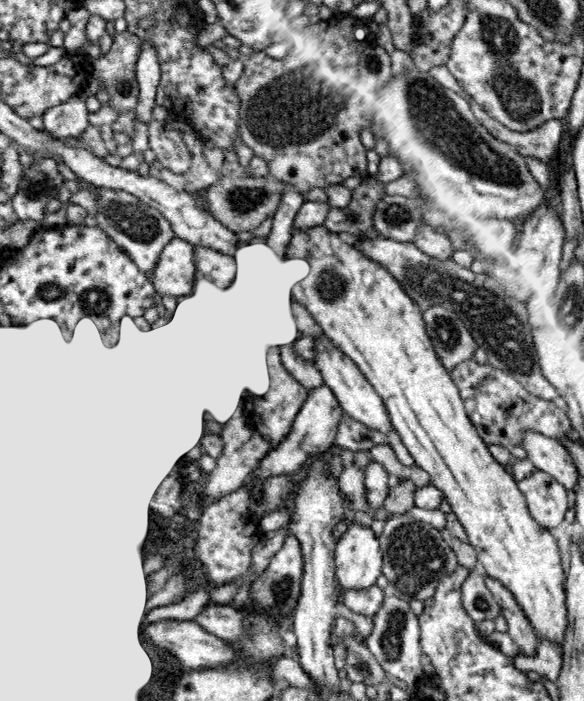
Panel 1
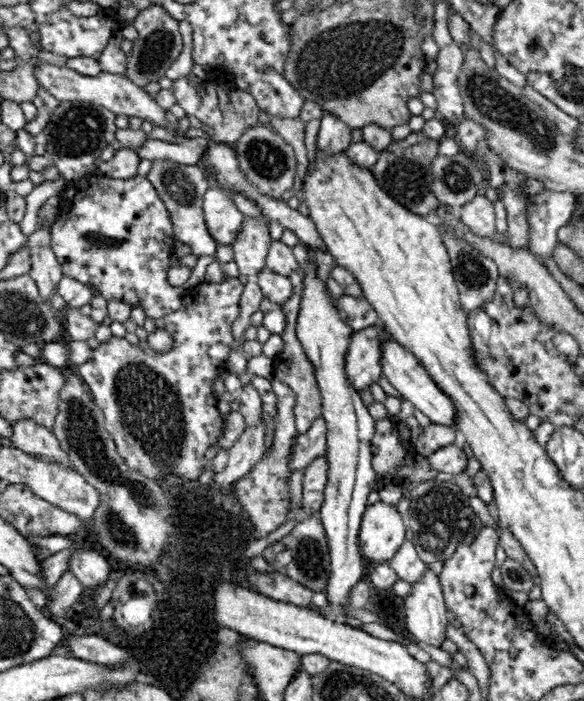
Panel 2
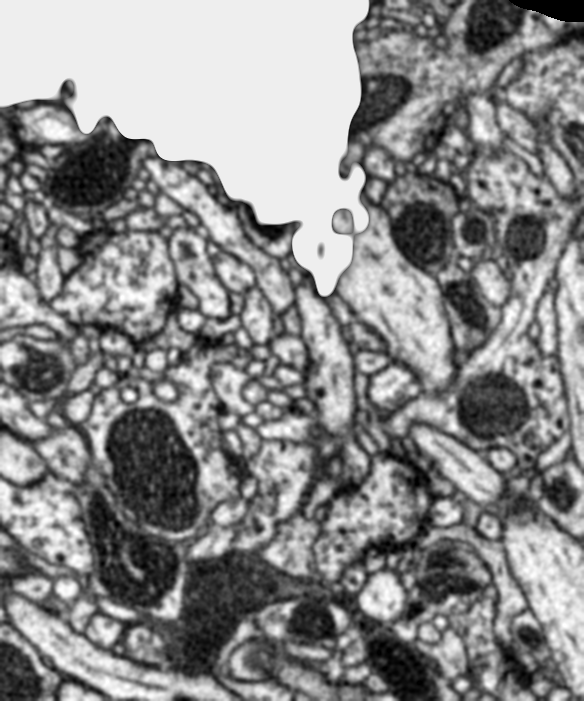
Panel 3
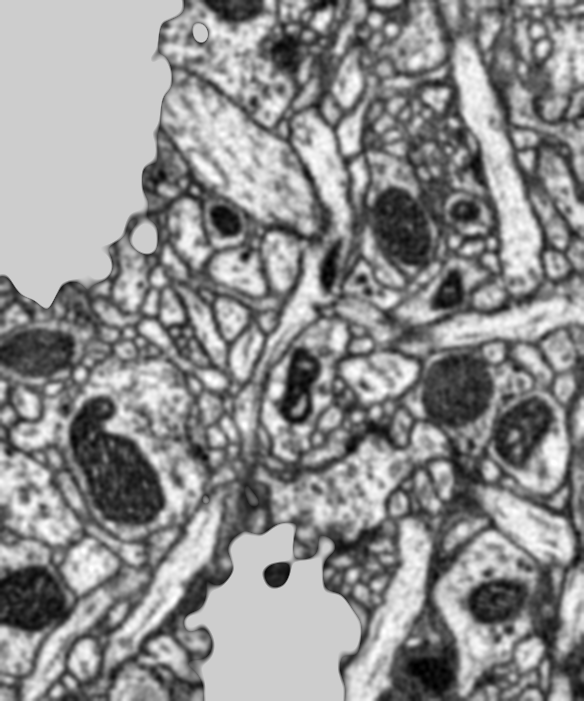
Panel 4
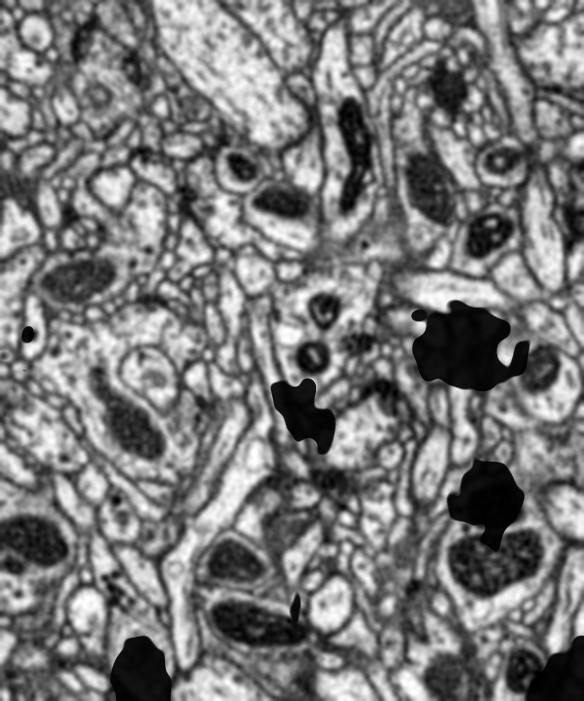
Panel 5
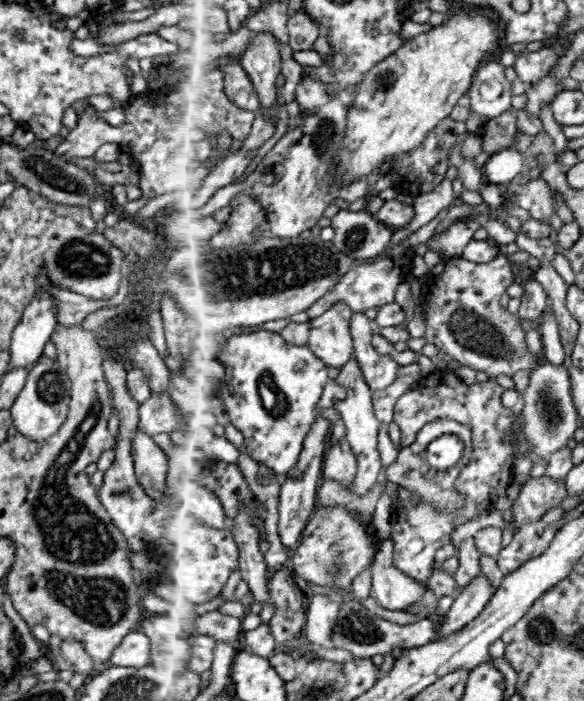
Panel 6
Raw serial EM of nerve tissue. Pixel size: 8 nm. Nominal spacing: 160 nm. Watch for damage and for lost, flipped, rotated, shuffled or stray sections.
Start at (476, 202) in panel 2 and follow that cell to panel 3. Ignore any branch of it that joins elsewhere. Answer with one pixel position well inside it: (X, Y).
(494, 283)

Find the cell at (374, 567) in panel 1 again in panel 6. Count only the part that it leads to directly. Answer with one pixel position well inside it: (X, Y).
(256, 684)

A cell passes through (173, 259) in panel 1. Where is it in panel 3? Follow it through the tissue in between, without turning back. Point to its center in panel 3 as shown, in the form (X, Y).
(238, 276)

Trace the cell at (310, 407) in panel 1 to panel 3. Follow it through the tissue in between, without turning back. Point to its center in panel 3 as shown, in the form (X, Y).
(390, 388)

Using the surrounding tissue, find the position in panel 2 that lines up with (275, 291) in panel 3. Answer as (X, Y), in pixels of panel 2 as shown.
(271, 240)

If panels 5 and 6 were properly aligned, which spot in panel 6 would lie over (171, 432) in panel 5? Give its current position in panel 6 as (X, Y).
(416, 499)

